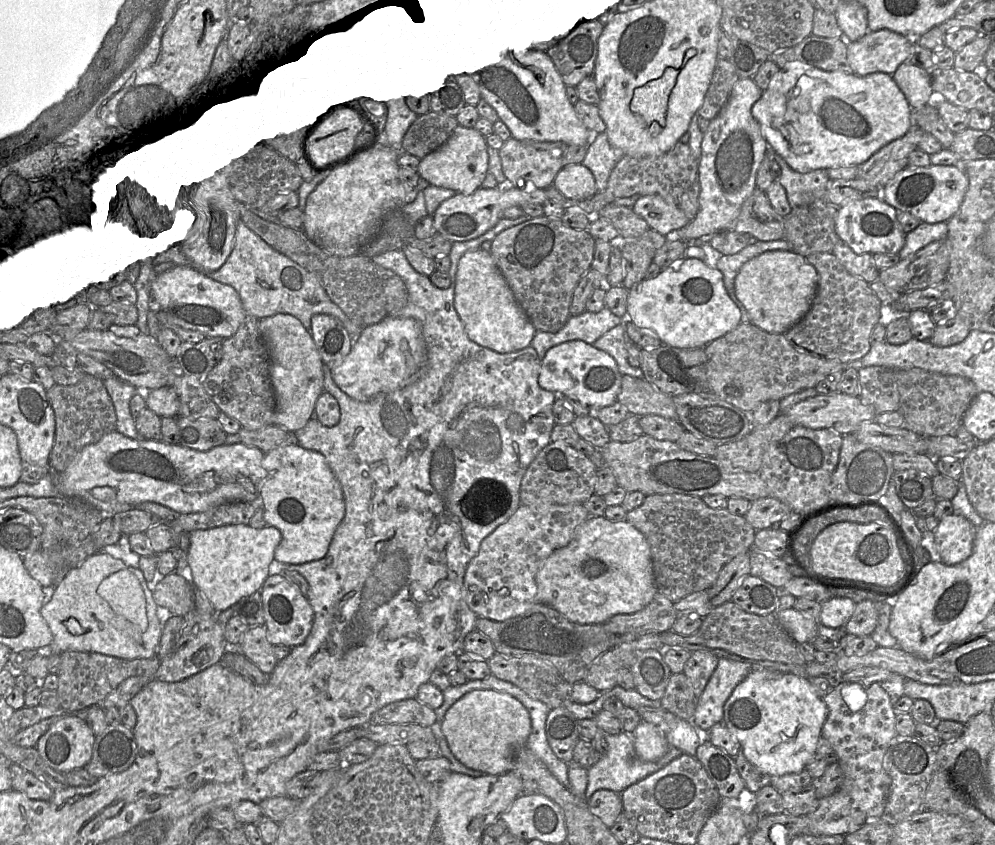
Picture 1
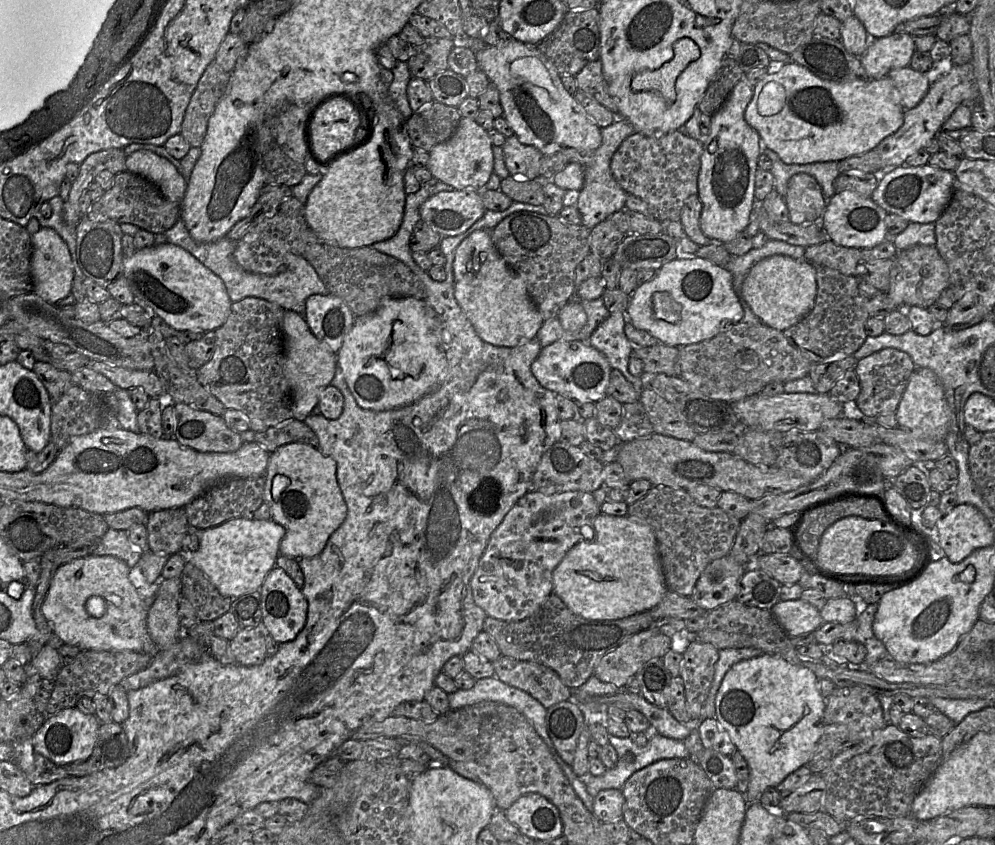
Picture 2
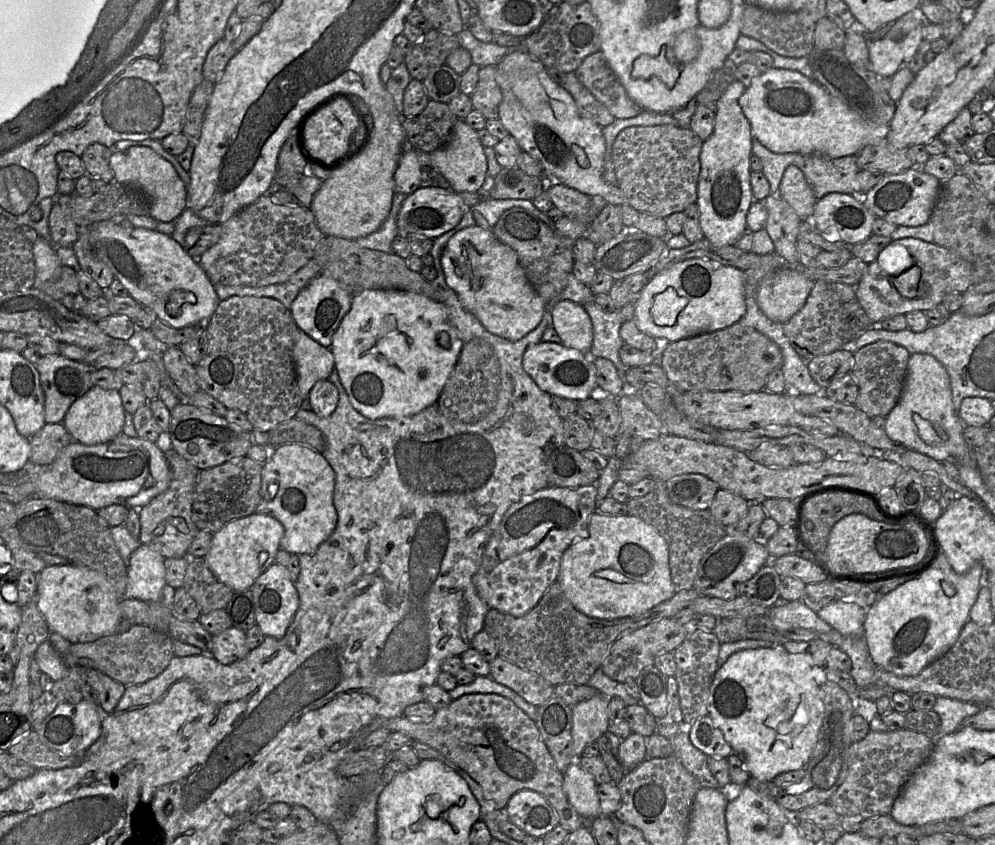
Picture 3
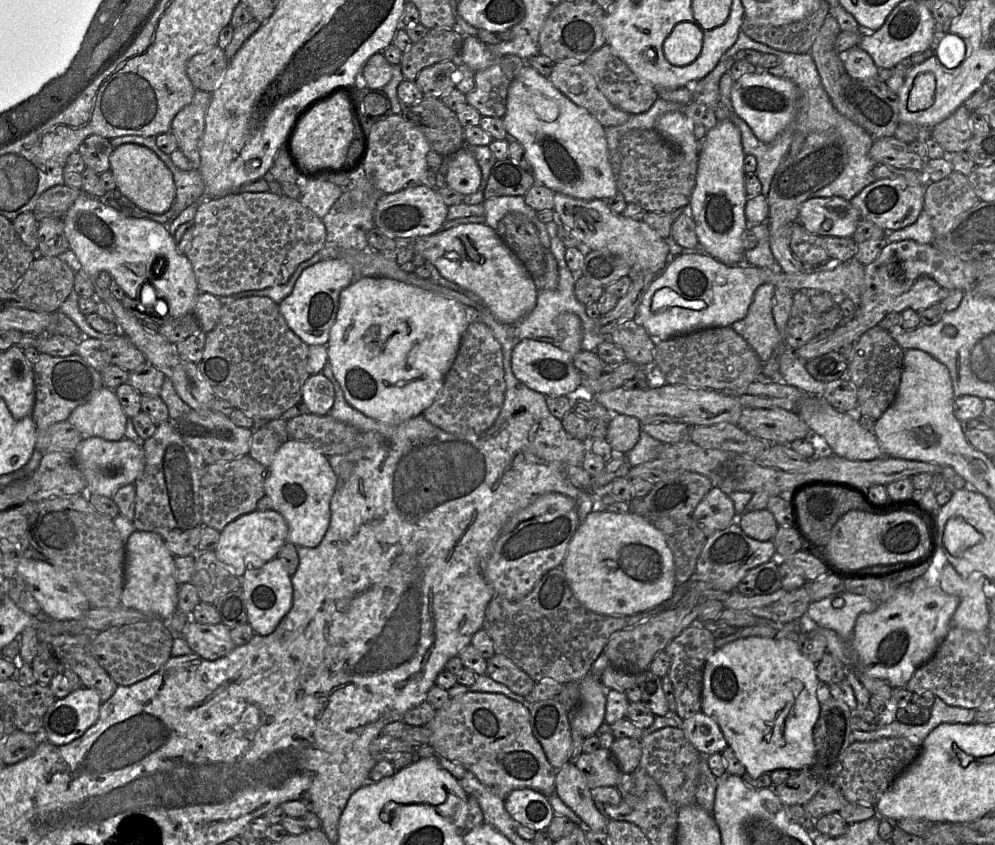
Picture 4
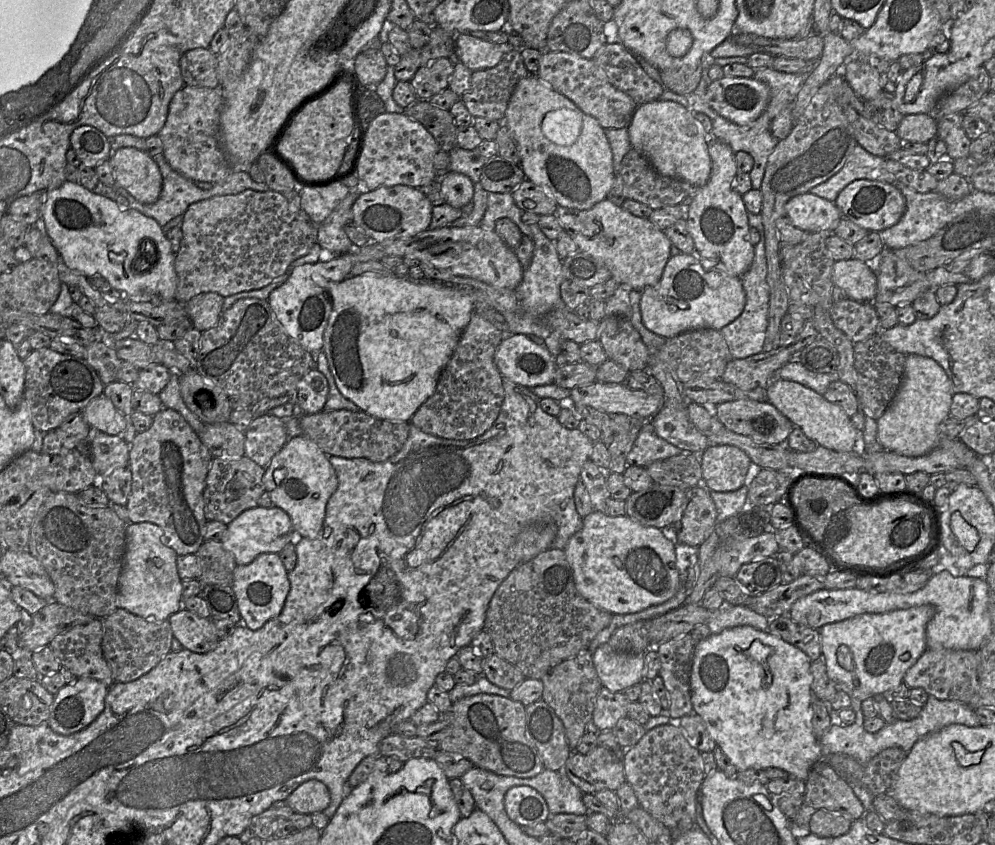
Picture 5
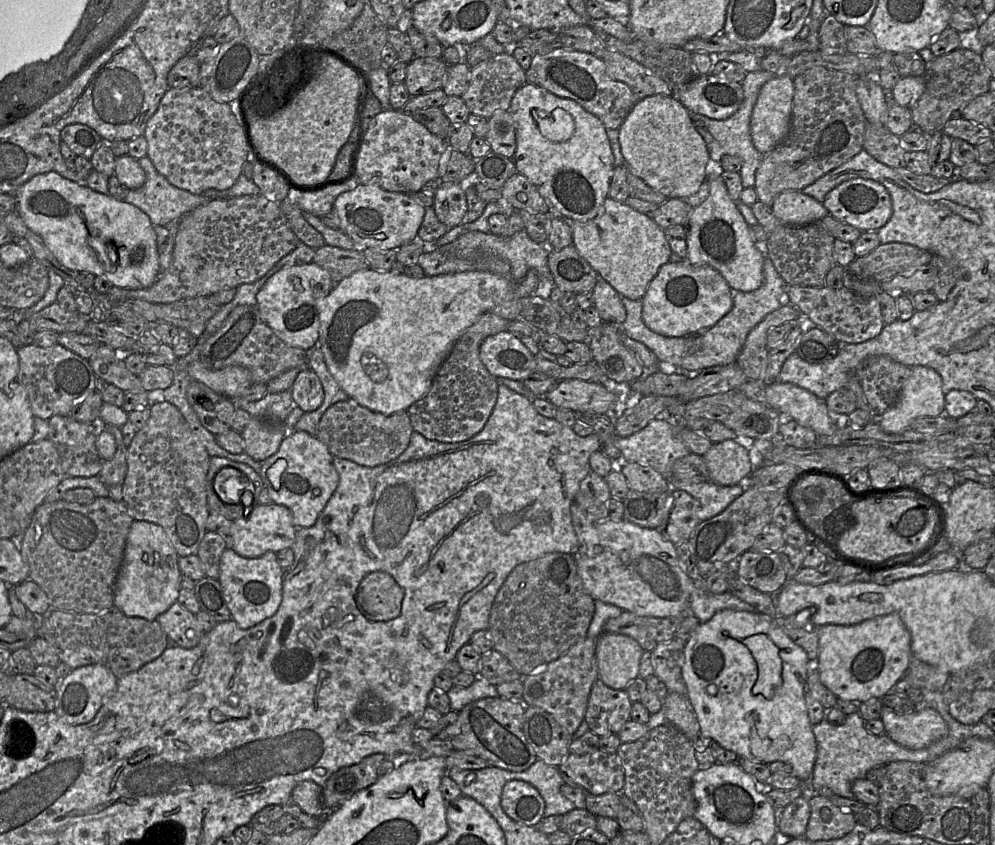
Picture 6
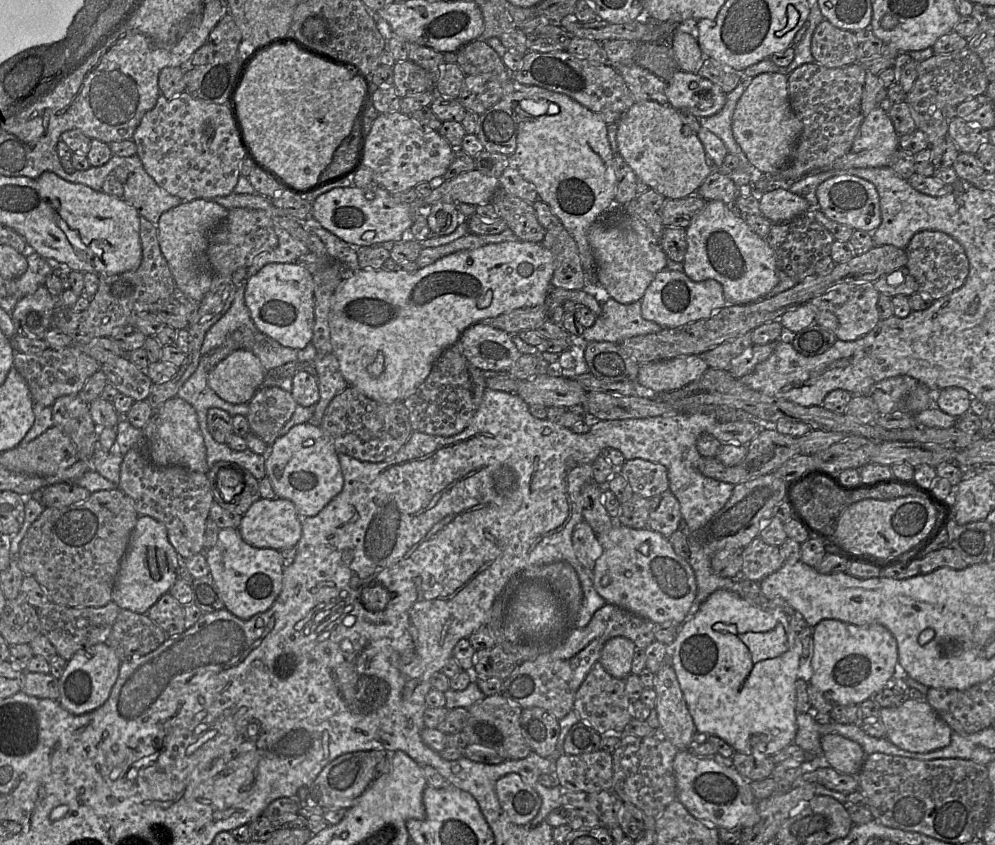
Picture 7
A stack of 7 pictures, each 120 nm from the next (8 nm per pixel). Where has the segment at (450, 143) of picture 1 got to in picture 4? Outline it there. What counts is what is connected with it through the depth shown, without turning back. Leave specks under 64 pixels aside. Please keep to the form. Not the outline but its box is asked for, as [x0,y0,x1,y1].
[446,146,481,196]

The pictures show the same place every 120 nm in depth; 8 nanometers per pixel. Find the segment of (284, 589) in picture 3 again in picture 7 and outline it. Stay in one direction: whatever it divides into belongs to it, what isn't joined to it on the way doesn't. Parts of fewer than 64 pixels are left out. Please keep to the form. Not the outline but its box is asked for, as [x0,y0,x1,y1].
[205,529,284,620]

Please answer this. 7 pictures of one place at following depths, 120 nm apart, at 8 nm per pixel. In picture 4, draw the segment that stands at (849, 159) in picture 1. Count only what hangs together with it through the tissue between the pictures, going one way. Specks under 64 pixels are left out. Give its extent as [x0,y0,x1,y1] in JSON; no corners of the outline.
[731,71,799,143]

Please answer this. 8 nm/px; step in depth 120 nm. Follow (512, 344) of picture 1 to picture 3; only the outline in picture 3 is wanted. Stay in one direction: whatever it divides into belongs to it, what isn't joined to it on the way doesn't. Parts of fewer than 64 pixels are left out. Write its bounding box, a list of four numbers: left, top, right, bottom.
[441,225,546,341]

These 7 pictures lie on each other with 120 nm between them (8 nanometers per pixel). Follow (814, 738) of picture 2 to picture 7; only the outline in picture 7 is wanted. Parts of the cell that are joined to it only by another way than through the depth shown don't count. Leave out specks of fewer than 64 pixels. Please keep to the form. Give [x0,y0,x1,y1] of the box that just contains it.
[670,589,809,758]

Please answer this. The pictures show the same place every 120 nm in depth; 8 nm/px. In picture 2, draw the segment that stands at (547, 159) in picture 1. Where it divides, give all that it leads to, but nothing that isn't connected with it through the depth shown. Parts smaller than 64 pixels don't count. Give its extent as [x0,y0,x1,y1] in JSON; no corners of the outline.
[502,134,546,180]

